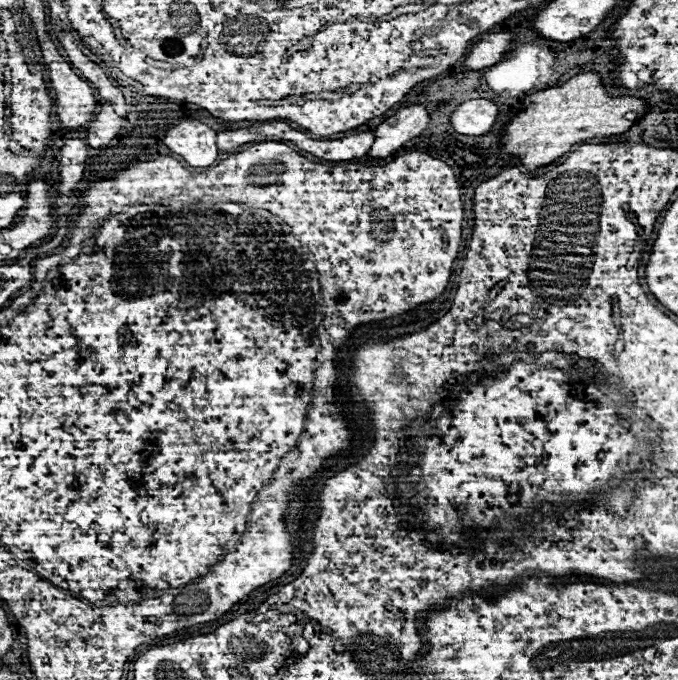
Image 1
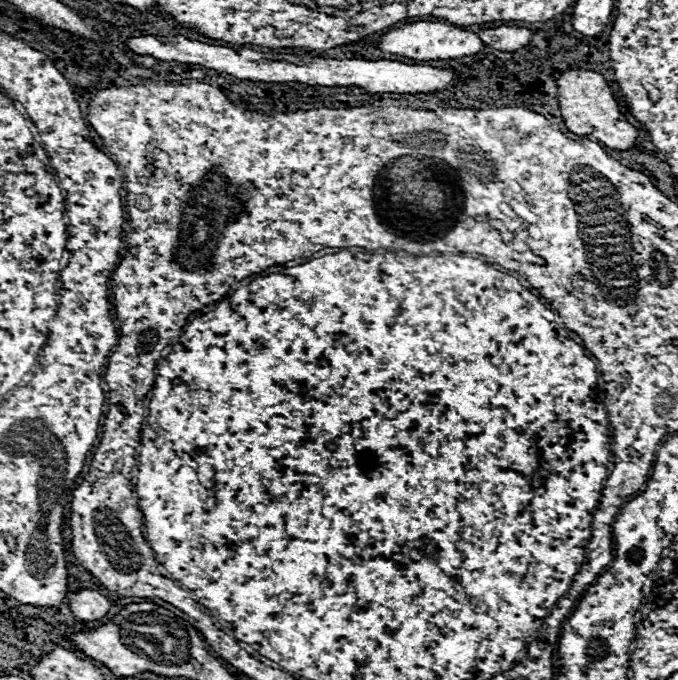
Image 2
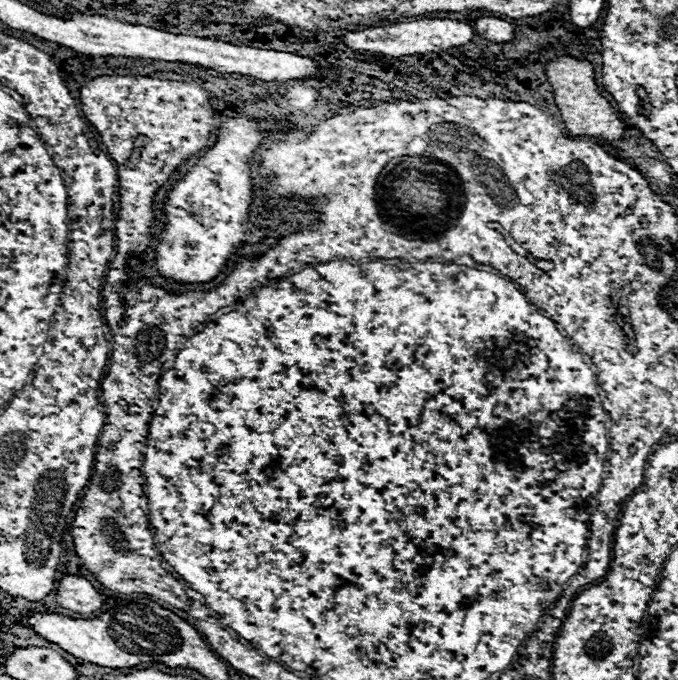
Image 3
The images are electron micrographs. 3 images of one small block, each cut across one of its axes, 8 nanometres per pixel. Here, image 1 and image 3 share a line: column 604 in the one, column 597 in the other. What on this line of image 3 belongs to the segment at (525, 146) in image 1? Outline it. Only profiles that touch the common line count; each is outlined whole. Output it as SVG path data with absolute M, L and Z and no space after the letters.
M560 56L546 62L546 78L554 88L554 100L566 126L568 136L596 136L606 140L620 140L624 134L624 124L610 106L610 102L600 94L594 68L588 60L578 60L572 56Z

